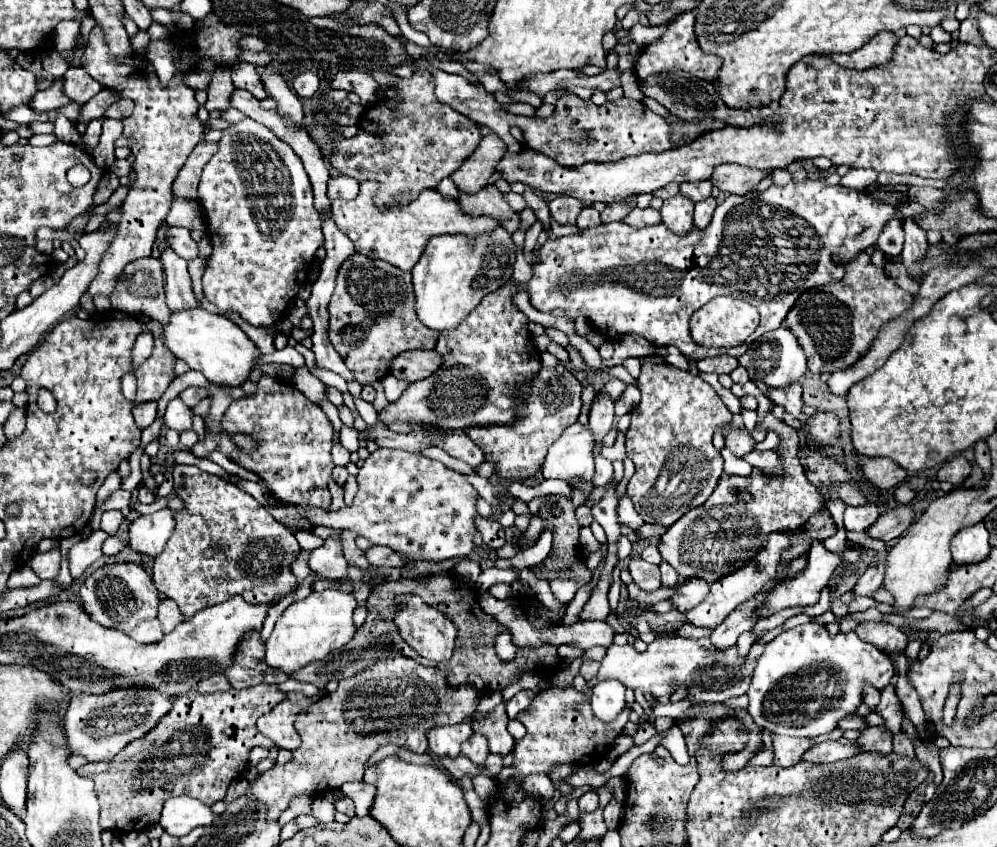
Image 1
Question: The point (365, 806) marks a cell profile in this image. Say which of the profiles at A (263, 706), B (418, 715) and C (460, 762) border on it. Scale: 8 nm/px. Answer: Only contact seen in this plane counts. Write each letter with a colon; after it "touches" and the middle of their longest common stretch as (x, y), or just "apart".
A: apart
B: touches (350, 781)
C: apart

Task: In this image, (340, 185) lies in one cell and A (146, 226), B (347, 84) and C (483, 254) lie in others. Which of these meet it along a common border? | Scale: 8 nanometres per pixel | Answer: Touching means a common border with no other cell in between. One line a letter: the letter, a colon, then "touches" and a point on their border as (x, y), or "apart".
A: apart
B: apart
C: apart

